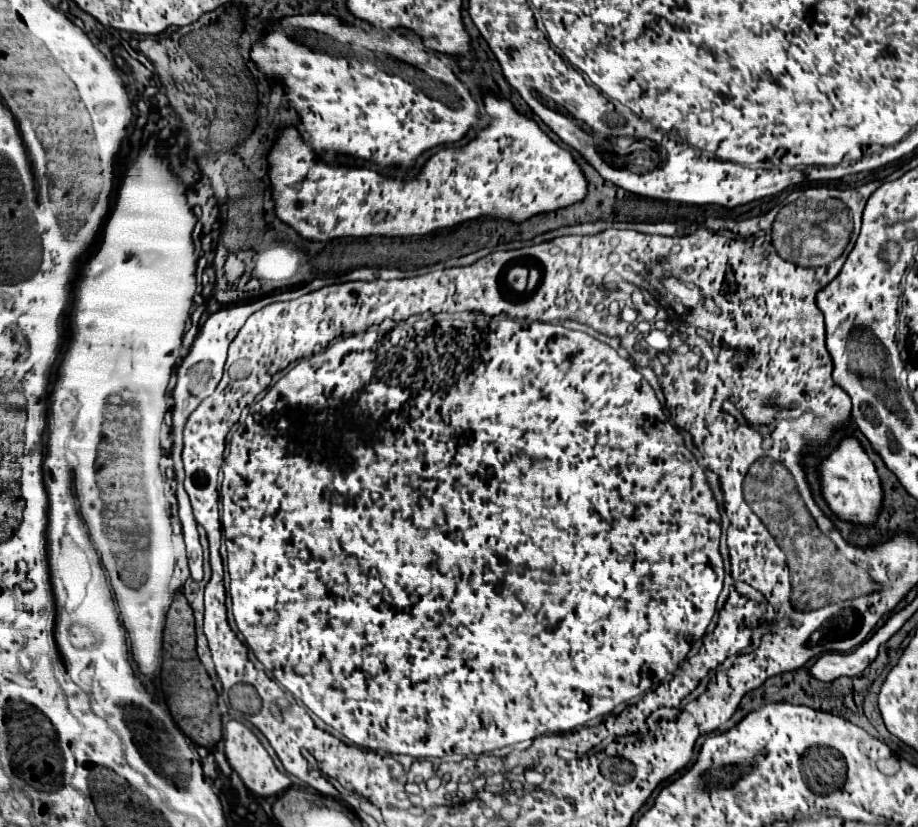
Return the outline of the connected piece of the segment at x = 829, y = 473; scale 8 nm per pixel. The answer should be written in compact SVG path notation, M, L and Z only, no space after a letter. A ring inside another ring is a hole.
M844 435L838 447L832 449L826 459L822 459L820 475L822 475L824 499L838 517L848 519L852 523L860 523L860 525L872 525L876 521L876 515L882 507L880 477L858 439Z

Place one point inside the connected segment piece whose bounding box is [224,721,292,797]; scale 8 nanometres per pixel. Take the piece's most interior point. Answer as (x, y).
(248, 758)

